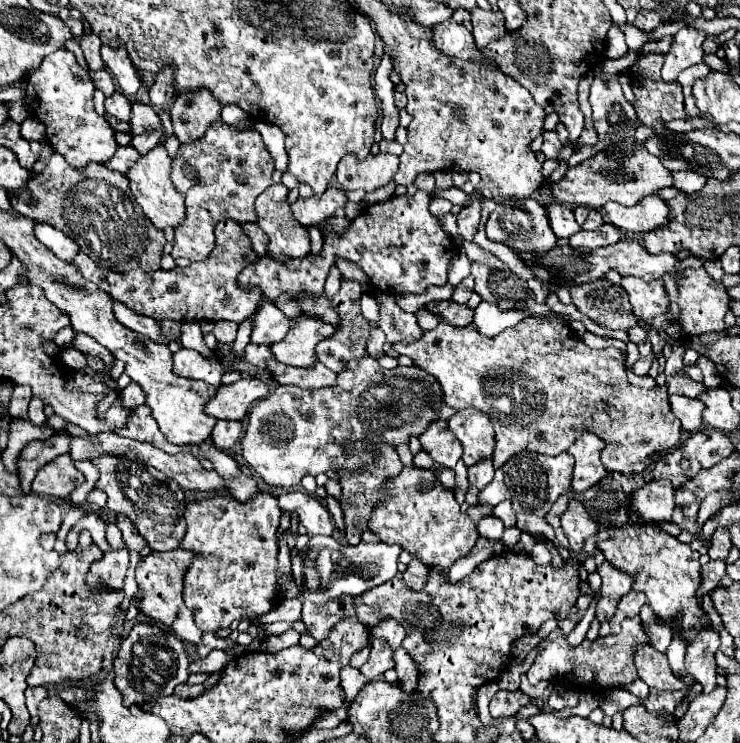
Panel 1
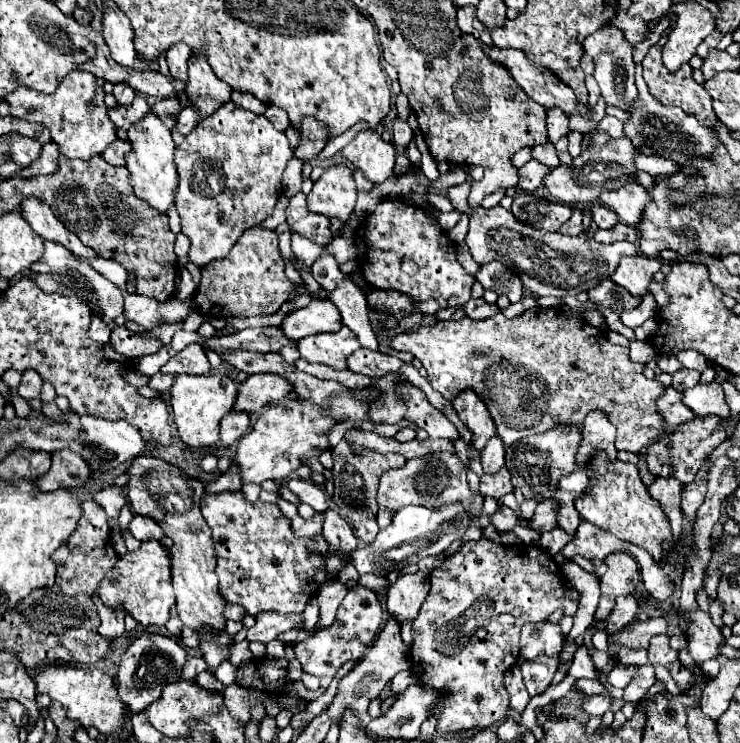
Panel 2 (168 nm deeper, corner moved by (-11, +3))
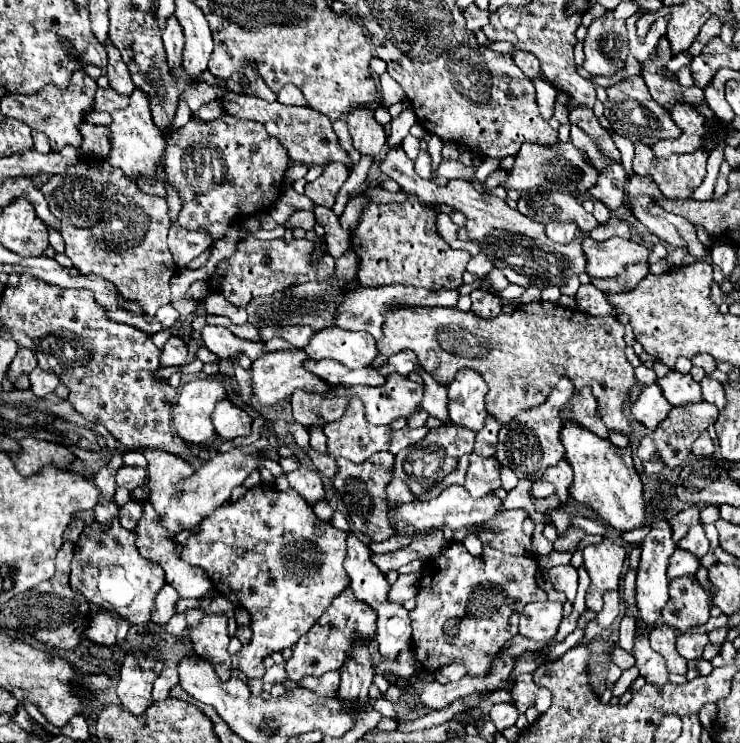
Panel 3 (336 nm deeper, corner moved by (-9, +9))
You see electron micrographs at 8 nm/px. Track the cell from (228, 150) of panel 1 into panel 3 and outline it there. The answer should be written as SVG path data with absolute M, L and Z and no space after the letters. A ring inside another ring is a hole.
M221 114L221 118L215 118L213 122L187 122L167 138L165 148L165 174L169 178L169 184L177 186L181 192L183 202L177 220L181 226L185 226L185 230L205 230L213 242L221 240L225 232L237 222L237 218L253 216L263 210L263 206L269 208L273 202L277 202L287 166L287 150L281 146L281 142L277 142L277 138L267 134L265 126L253 120L233 118L231 114Z

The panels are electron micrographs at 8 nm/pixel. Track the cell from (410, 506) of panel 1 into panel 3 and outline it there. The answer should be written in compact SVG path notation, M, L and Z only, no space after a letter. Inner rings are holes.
M441 426L441 428L429 430L429 434L421 442L401 450L401 454L395 456L393 478L403 480L415 496L421 496L427 490L439 486L443 478L449 476L457 468L457 462L463 454L473 452L473 440L475 440L475 434L461 426L449 426L449 428Z

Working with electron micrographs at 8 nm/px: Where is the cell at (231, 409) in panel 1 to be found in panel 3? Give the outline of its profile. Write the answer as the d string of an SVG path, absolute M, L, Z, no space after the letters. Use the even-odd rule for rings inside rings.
M293 350L293 352L267 352L265 356L257 358L251 364L251 388L253 388L253 396L257 398L257 402L261 406L273 406L283 398L289 398L293 394L293 390L301 388L307 392L325 392L327 390L327 382L317 378L315 374L307 372L303 368L303 360L307 358L307 354L303 350Z

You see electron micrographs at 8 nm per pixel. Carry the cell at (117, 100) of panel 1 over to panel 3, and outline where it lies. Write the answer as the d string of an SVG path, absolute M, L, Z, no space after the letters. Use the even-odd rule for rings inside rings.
M111 40L105 42L105 50L107 50L107 58L109 58L109 66L107 66L107 78L109 78L109 86L123 96L129 96L135 86L129 74L129 68L125 66L119 50L111 44Z

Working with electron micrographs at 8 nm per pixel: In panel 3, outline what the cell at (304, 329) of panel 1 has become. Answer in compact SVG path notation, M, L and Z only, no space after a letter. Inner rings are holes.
M333 326L315 332L309 346L305 346L305 352L313 360L331 358L349 368L363 368L379 354L375 340L369 334L349 332Z

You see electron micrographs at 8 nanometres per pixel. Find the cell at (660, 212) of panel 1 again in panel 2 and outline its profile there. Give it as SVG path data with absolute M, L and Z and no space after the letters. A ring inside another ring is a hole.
M631 182L619 190L601 192L599 200L611 208L623 224L635 228L635 224L639 224L639 212L643 212L643 204L647 204L647 190L641 184Z

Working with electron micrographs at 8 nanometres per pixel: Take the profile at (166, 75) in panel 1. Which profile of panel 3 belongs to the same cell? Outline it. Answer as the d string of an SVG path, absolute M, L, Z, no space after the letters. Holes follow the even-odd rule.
M169 16L167 28L163 32L163 44L167 52L167 62L169 68L181 68L181 54L183 54L183 44L185 44L185 34L181 34L181 24L177 22L175 16Z

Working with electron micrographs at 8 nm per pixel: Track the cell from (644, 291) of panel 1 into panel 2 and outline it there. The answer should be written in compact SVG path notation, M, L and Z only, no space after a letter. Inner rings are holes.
M623 256L619 260L617 270L611 274L611 282L623 286L633 296L643 296L653 282L653 272L661 270L659 258L647 258L647 256Z

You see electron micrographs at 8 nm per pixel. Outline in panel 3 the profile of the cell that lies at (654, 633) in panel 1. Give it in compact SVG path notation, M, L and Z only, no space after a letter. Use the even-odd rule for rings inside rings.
M707 633L680 634L676 640L676 649L685 660L695 660L702 656L708 642Z

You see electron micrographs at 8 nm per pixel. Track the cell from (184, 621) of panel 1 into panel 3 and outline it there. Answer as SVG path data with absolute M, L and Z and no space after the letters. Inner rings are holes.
M165 584L159 594L157 594L157 604L155 604L155 612L151 616L153 622L157 622L159 626L165 626L167 620L175 614L175 604L179 602L179 594L177 590L173 590L169 584Z

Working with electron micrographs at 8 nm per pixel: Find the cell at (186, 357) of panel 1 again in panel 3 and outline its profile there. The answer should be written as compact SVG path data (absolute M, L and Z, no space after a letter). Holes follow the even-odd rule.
M171 336L169 342L165 344L165 348L161 350L161 360L159 362L161 362L163 368L165 366L181 366L181 364L185 364L187 356L189 356L187 344L181 338Z

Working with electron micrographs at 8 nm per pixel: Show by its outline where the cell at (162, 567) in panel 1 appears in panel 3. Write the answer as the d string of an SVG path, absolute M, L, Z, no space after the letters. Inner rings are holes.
M113 520L107 532L101 532L99 524L85 528L77 540L77 552L71 562L71 586L81 590L91 604L103 604L105 610L111 610L131 624L145 626L151 622L155 608L155 596L165 586L165 572L149 558L141 556L137 548L137 534L125 530L117 520Z

